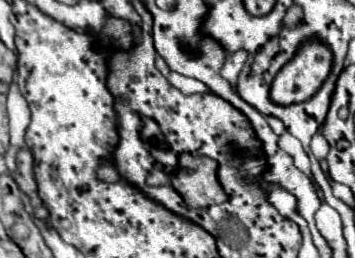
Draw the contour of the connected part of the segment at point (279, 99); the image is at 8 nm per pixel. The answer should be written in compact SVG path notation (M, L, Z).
M304 42L296 56L282 66L270 86L270 100L280 106L312 98L332 68L332 54L320 42Z

